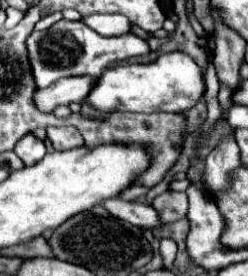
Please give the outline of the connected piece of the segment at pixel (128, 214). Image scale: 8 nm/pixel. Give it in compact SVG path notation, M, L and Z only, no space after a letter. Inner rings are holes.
M119 197L107 199L105 209L115 215L117 219L123 219L131 225L137 225L141 229L157 229L161 227L161 219L157 211L151 205L145 203L135 203L135 201L123 201Z

